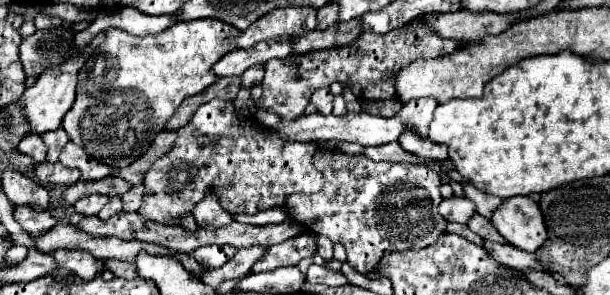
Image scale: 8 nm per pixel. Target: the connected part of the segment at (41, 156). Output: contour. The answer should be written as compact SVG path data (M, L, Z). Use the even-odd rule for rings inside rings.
M31 134L31 136L23 138L23 140L19 142L17 150L19 150L21 154L31 156L35 164L45 162L45 152L47 152L47 146L45 146L45 144L41 142L41 138L39 138L39 136L35 136L35 134Z

